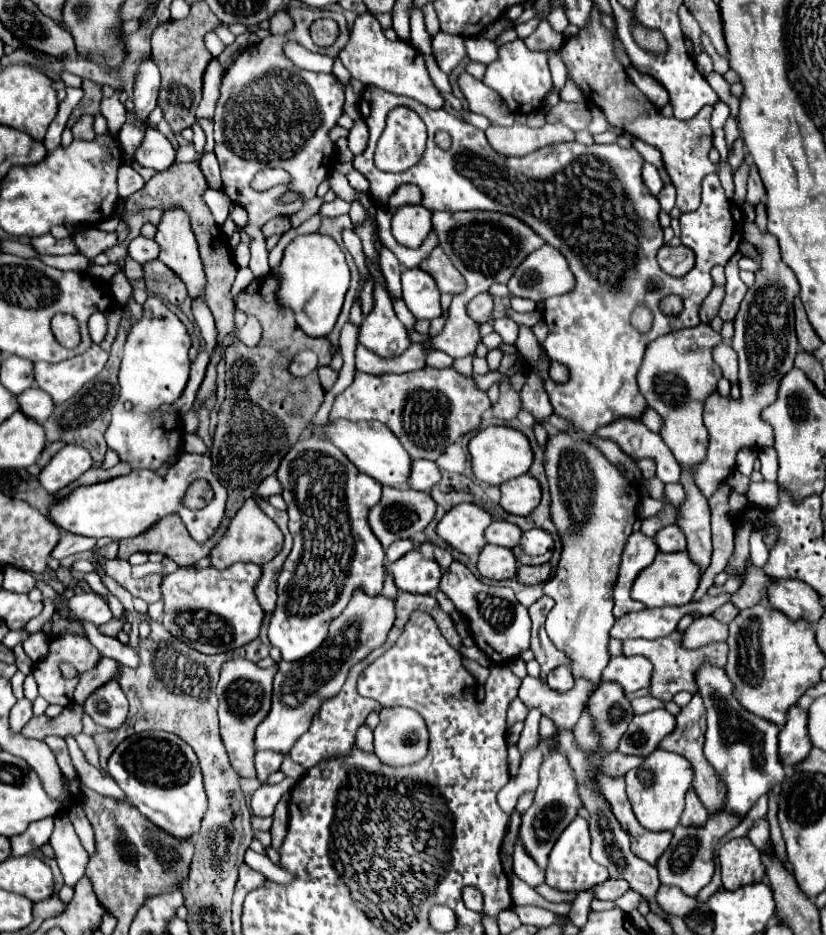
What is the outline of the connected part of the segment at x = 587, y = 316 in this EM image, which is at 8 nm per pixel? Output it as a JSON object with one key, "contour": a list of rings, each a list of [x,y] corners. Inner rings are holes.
{"contour":[[[367,86],[365,92],[361,94],[359,110],[361,110],[363,120],[369,126],[369,146],[363,154],[355,156],[355,170],[359,170],[371,182],[369,192],[377,204],[387,204],[389,194],[393,194],[401,184],[417,184],[423,192],[423,206],[429,208],[431,212],[435,212],[435,210],[447,210],[447,212],[487,210],[487,212],[511,214],[511,216],[523,220],[523,224],[527,224],[537,236],[541,236],[547,244],[551,244],[565,256],[569,270],[575,276],[575,288],[569,294],[547,298],[545,310],[543,310],[543,320],[549,328],[549,336],[545,340],[545,352],[551,360],[557,360],[569,368],[567,384],[547,384],[545,386],[555,414],[571,420],[583,432],[595,432],[597,428],[611,424],[619,418],[639,420],[641,412],[645,410],[647,404],[637,388],[635,376],[641,366],[645,346],[663,334],[699,324],[699,306],[703,304],[703,300],[707,298],[707,294],[713,288],[711,268],[717,264],[725,266],[729,262],[729,258],[727,258],[729,246],[731,246],[731,252],[735,254],[739,242],[743,239],[741,232],[743,231],[742,223],[745,223],[743,212],[739,206],[727,200],[727,196],[721,188],[719,176],[717,174],[705,176],[701,206],[695,212],[683,214],[679,218],[681,242],[683,242],[683,246],[691,248],[695,252],[695,256],[699,256],[699,258],[687,275],[677,278],[665,274],[657,264],[657,250],[664,245],[663,228],[659,226],[659,220],[657,220],[661,206],[659,206],[657,198],[643,184],[641,168],[643,168],[645,160],[639,156],[639,152],[635,148],[619,148],[613,144],[583,146],[579,142],[567,142],[567,144],[545,146],[527,156],[507,158],[507,156],[497,154],[489,146],[483,130],[467,124],[465,120],[455,118],[453,114],[445,112],[443,108],[431,110],[417,100],[409,100],[405,96],[393,96],[389,92],[381,92],[381,88]],[[395,106],[407,106],[413,112],[417,112],[421,116],[421,120],[425,122],[427,134],[429,134],[427,150],[425,150],[421,164],[417,164],[401,174],[381,172],[373,164],[373,150],[377,144],[377,138],[381,136],[381,132],[386,126],[388,113]],[[437,130],[447,130],[451,134],[453,144],[449,150],[441,150],[435,146],[433,136]],[[667,294],[677,294],[683,298],[685,308],[679,316],[663,316],[661,314],[659,302]],[[639,304],[645,304],[653,312],[653,324],[651,324],[649,332],[639,332],[637,328],[631,326],[631,314]]]}

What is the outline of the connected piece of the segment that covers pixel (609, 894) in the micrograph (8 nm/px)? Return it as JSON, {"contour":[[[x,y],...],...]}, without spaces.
{"contour":[[[607,880],[605,884],[595,886],[595,894],[599,900],[617,900],[629,890],[629,884],[625,880]]]}

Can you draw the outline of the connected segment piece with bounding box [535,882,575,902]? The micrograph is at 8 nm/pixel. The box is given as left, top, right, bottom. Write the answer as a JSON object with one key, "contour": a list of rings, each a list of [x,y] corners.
{"contour":[[[545,882],[535,887],[535,890],[543,898],[547,898],[549,902],[571,902],[575,898],[575,894],[571,894],[571,892],[557,892],[555,888],[549,888]]]}

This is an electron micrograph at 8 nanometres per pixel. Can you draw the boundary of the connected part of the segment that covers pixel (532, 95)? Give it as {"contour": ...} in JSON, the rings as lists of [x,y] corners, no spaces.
{"contour":[[[513,40],[509,44],[503,44],[497,52],[497,60],[487,66],[487,72],[483,76],[483,82],[499,92],[499,96],[511,106],[513,112],[533,112],[539,108],[541,100],[551,92],[553,82],[551,82],[551,72],[547,64],[547,54],[543,52],[531,52],[523,40]]]}

